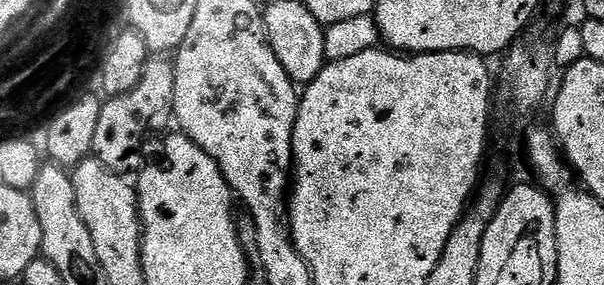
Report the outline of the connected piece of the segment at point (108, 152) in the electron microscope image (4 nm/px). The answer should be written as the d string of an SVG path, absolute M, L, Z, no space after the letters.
M156 56L149 60L144 66L142 72L142 80L138 80L138 84L130 92L125 94L118 94L109 97L109 102L105 101L100 108L100 115L98 116L98 132L94 132L94 144L92 145L92 154L102 160L102 164L106 164L106 168L117 172L135 171L141 165L140 149L144 146L144 137L147 134L152 134L155 130L169 129L170 123L173 121L174 115L172 109L174 108L174 72L175 65L171 61L168 62L164 56Z

